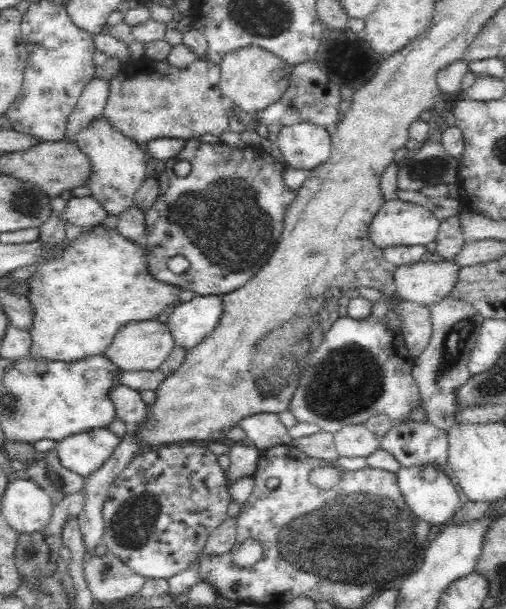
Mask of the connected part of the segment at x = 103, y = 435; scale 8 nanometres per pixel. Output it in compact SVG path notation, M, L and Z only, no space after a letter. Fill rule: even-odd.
M107 427L89 429L57 442L58 458L64 468L88 478L112 456L120 440Z

